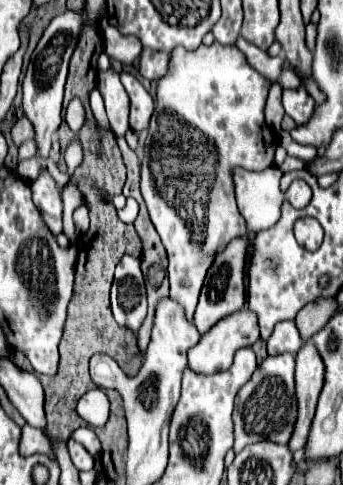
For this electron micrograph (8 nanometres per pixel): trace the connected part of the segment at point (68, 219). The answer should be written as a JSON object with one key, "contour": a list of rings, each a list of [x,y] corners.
{"contour":[[[74,184],[62,186],[62,202],[64,202],[64,234],[74,240],[74,222],[72,222],[72,212],[84,204],[84,198],[80,190]]]}

